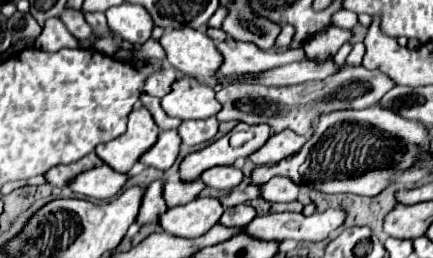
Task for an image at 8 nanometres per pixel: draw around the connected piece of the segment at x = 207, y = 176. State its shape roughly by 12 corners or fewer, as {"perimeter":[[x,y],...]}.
{"perimeter":[[212,167],[202,173],[206,187],[226,193],[244,179],[238,167]]}

